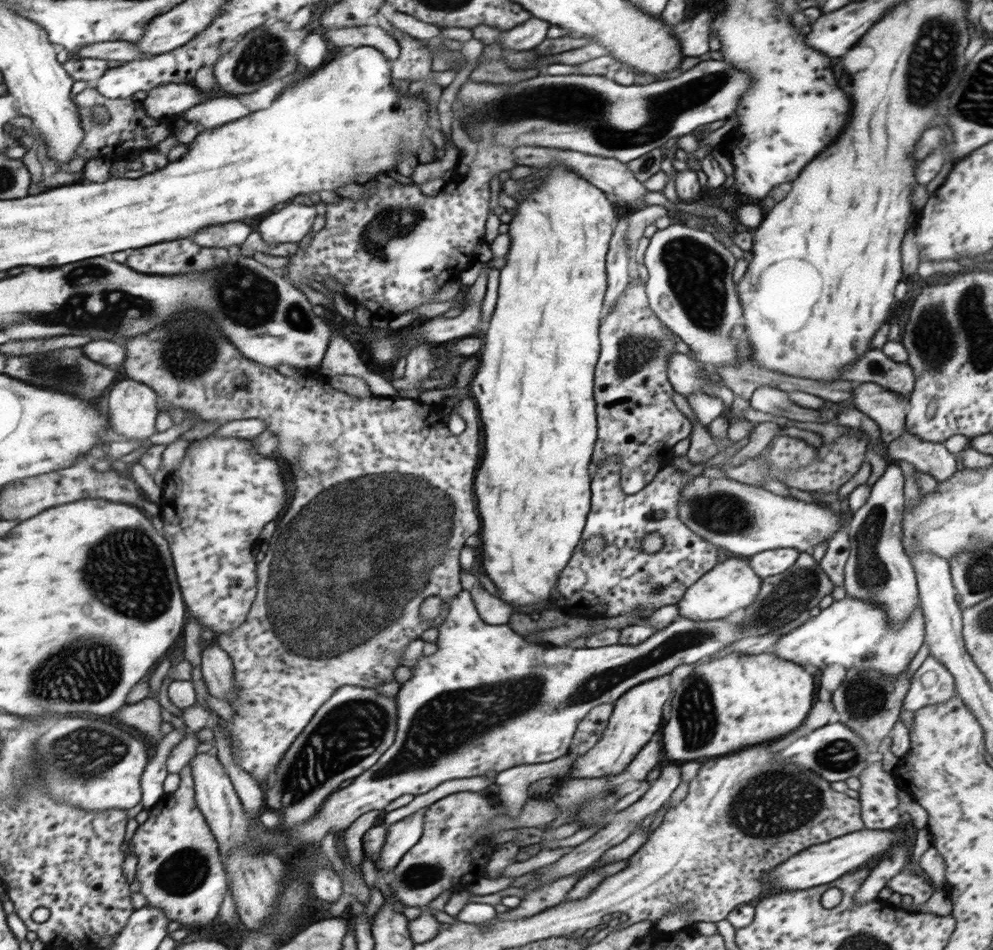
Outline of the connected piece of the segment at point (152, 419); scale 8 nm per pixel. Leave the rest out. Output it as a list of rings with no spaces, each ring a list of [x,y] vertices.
[[[119,380],[111,390],[108,406],[112,430],[127,440],[147,440],[157,434],[160,399],[151,386]]]

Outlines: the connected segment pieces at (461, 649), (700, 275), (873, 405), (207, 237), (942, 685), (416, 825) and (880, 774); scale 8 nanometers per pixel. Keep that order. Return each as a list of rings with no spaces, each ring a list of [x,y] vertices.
[[[461,590],[452,597],[445,619],[437,625],[437,650],[427,656],[420,655],[415,666],[411,667],[411,678],[400,683],[398,694],[395,695],[397,726],[392,744],[375,765],[359,774],[349,786],[329,795],[323,807],[309,821],[293,829],[269,830],[261,822],[257,827],[259,819],[244,807],[224,764],[213,750],[197,754],[189,762],[193,765],[195,775],[197,804],[216,834],[218,850],[225,867],[236,848],[249,848],[247,844],[253,844],[253,837],[249,834],[255,828],[261,830],[257,846],[261,846],[263,851],[270,848],[270,852],[279,859],[293,857],[305,844],[323,840],[329,834],[338,838],[361,814],[375,809],[380,811],[401,794],[417,796],[435,789],[444,780],[471,778],[489,770],[499,772],[520,764],[539,764],[567,755],[576,729],[585,714],[603,703],[613,703],[645,680],[669,674],[679,664],[691,664],[704,656],[717,656],[725,646],[743,637],[743,628],[745,626],[741,622],[731,623],[722,619],[695,622],[677,617],[639,645],[622,646],[616,643],[600,648],[571,650],[567,647],[535,646],[515,634],[507,623],[490,625],[481,621],[471,601],[470,592]]]
[[[676,223],[657,230],[649,239],[643,254],[643,264],[648,274],[644,284],[647,288],[648,306],[664,326],[679,336],[698,361],[714,367],[731,365],[737,361],[736,342],[729,336],[731,328],[739,324],[742,318],[741,304],[731,279],[735,261],[733,254],[716,242],[711,234]]]
[[[858,383],[849,395],[854,408],[879,425],[879,441],[883,445],[903,434],[909,394],[899,395],[875,383]]]
[[[231,222],[229,226],[213,226],[213,230],[205,230],[205,234],[197,234],[195,240],[201,242],[201,246],[231,248],[238,246],[243,248],[251,235],[251,228],[243,222]]]
[[[928,655],[914,672],[902,700],[902,710],[915,712],[931,704],[943,704],[953,694],[954,682],[949,671]]]
[[[419,808],[417,812],[387,826],[385,841],[377,856],[379,872],[391,874],[407,850],[419,840],[423,828],[424,810],[425,808]]]
[[[881,762],[869,765],[856,776],[860,780],[857,800],[860,802],[860,817],[864,828],[887,830],[899,822],[897,812],[897,782],[889,772],[883,772]]]

